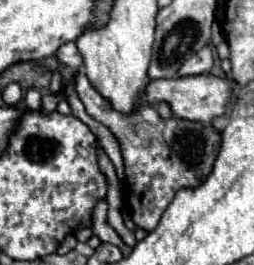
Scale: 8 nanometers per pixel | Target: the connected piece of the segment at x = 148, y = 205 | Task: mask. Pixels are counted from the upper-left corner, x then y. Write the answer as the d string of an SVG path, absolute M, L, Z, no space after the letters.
M84 71L74 73L74 89L84 103L86 113L106 125L120 143L120 151L124 157L124 175L128 187L128 205L132 213L132 221L144 231L152 231L170 201L174 199L178 189L194 189L206 181L210 169L214 167L214 157L218 157L220 149L220 131L212 125L186 121L186 119L162 119L158 111L144 103L132 115L116 113L100 93L90 85Z

